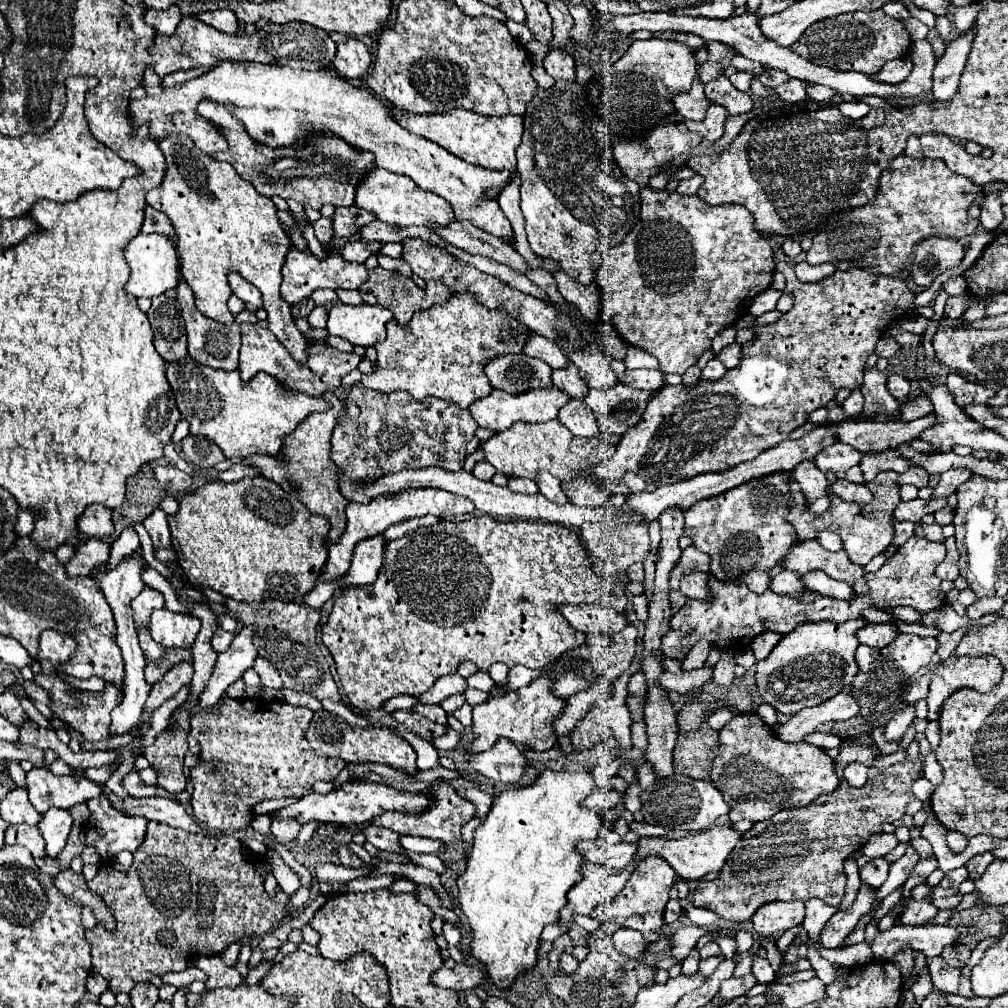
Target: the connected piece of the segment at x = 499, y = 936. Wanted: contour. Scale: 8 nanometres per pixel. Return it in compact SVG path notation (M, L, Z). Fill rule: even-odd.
M542 770L534 784L518 790L504 790L494 798L488 816L474 832L474 846L468 856L466 872L458 878L458 906L464 912L472 934L468 954L486 968L488 980L500 990L510 990L520 974L536 968L544 926L560 920L560 910L566 904L566 892L582 880L582 858L574 852L574 842L598 838L604 820L602 812L588 810L580 804L592 788L596 788L596 784L588 770Z

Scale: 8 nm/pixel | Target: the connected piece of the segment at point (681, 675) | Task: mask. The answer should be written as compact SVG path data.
M700 668L700 670L694 670L690 674L682 672L682 670L678 674L666 672L666 676L660 676L658 682L666 690L676 690L680 694L686 694L686 692L690 692L690 690L706 684L710 678L712 678L712 670L710 668Z

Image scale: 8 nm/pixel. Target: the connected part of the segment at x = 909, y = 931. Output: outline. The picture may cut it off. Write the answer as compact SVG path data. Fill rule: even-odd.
M894 924L886 932L876 932L876 954L890 956L884 946L892 946L892 956L902 948L910 946L914 950L922 950L926 958L940 956L944 946L954 944L962 936L962 932L954 932L950 926L904 926Z

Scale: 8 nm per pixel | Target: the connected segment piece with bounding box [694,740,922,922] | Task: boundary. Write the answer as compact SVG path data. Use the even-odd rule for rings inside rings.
M872 740L868 746L864 746L864 764L868 764L868 782L862 788L852 788L846 780L840 782L840 786L830 794L816 798L806 807L794 808L790 812L778 812L770 820L754 822L748 832L742 834L742 840L738 846L730 852L726 864L722 866L718 878L698 884L694 888L694 906L698 908L708 908L716 912L724 920L740 922L748 920L762 904L782 900L810 900L810 898L820 898L828 906L838 906L844 898L844 888L846 888L846 876L842 870L842 864L846 858L850 858L854 852L858 852L872 834L882 832L884 822L894 822L906 814L906 804L912 794L912 782L920 778L922 772L922 758L906 758L886 770L876 770L872 768L874 758L882 754Z

